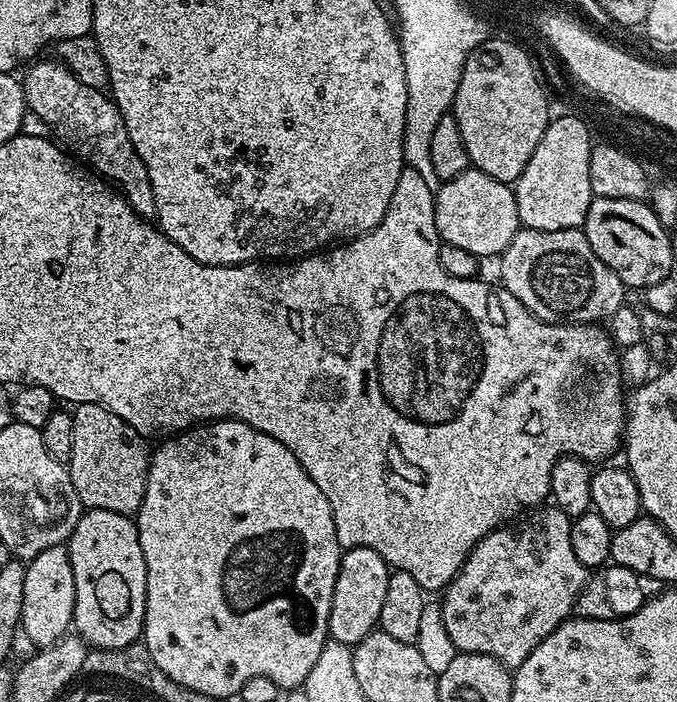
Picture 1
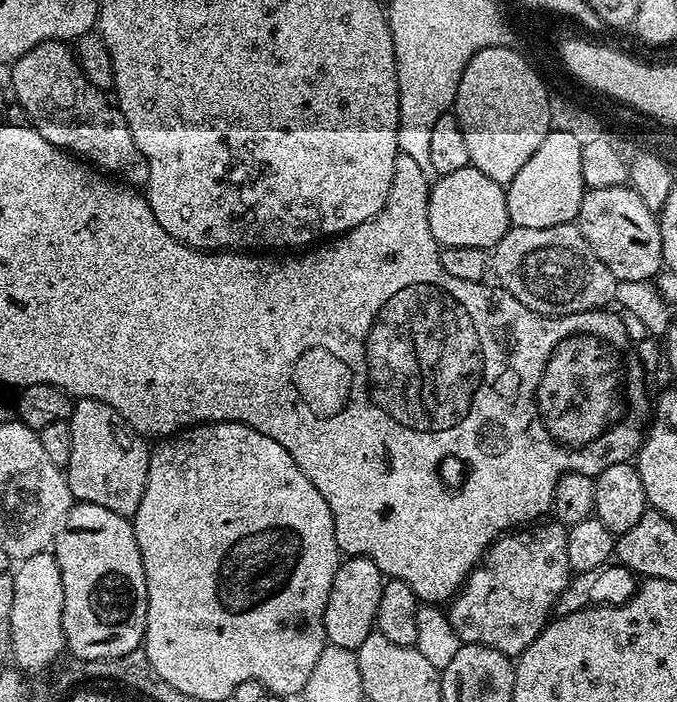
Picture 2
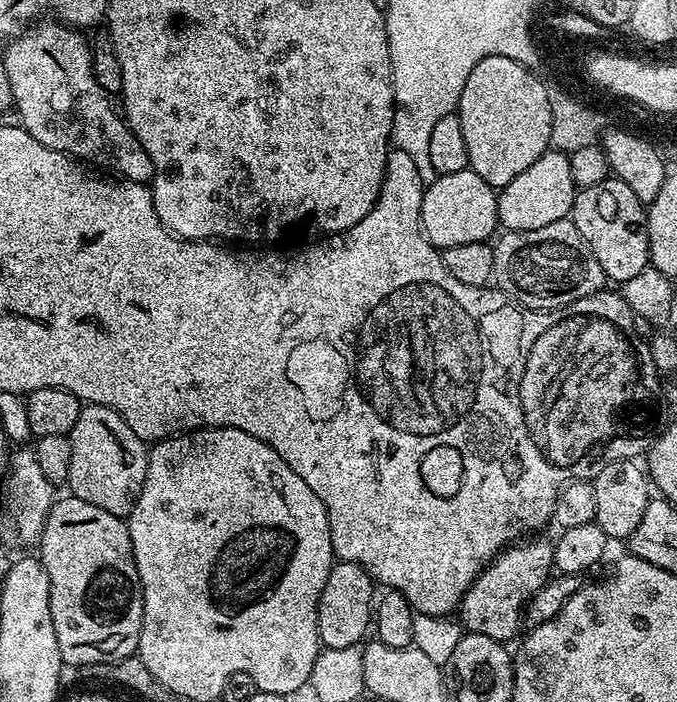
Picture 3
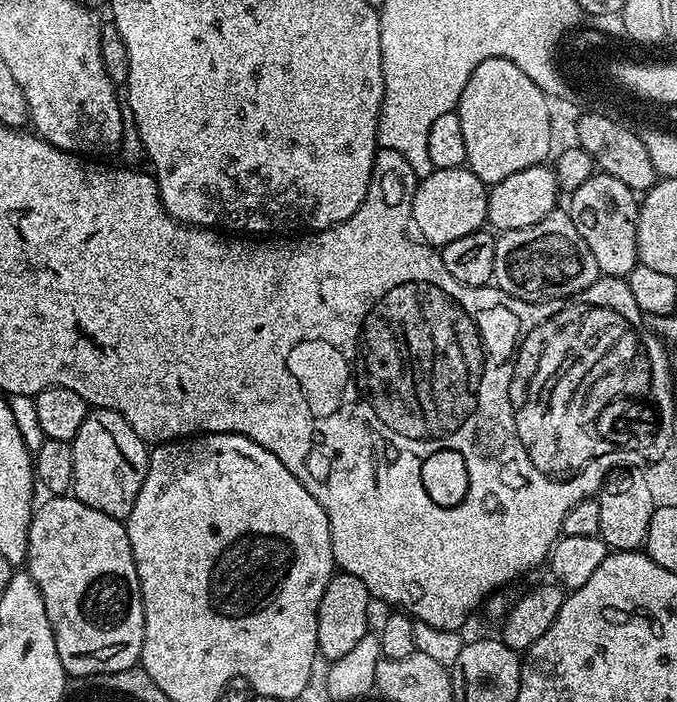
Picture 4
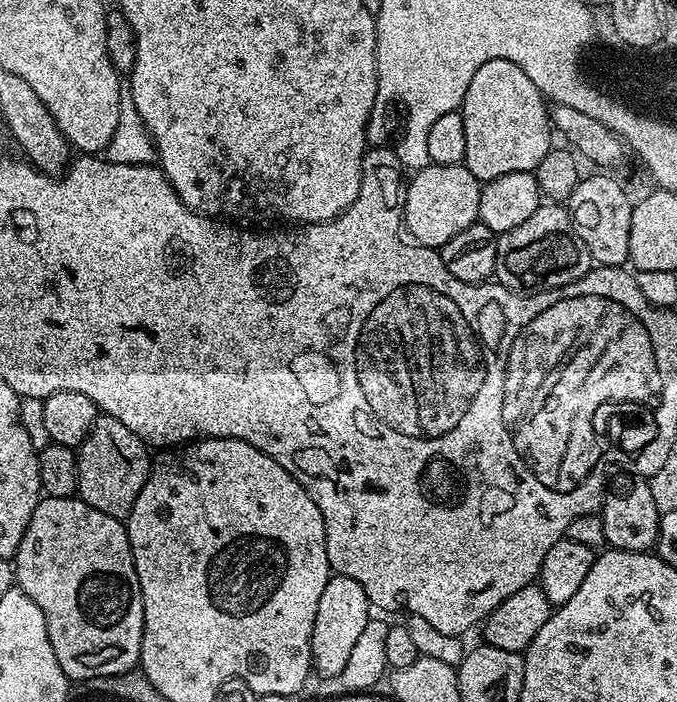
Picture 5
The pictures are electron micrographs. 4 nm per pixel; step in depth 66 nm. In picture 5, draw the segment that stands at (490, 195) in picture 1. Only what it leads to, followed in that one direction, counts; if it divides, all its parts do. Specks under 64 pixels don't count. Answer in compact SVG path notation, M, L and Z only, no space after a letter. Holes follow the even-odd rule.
M429 163L425 168L419 169L416 176L407 181L404 190L404 215L402 217L403 227L408 228L407 235L415 243L422 245L424 248L440 249L443 244L450 242L454 234L462 234L466 226L477 223L480 214L480 190L481 181L470 174L470 170L463 164L433 164Z

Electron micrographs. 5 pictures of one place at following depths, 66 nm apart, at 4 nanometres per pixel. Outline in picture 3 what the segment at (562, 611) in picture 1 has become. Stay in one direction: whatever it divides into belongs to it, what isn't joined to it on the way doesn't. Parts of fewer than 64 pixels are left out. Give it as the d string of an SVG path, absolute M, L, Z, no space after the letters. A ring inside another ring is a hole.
M536 540L533 544L524 543L528 542L517 543L514 550L502 552L469 588L458 609L459 623L468 632L486 634L486 638L501 642L509 642L516 635L521 635L520 620L522 624L528 605L554 572L554 548L549 541L548 544L544 540Z

